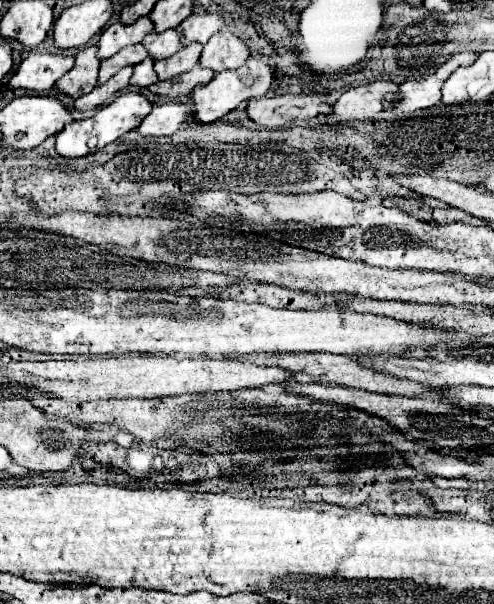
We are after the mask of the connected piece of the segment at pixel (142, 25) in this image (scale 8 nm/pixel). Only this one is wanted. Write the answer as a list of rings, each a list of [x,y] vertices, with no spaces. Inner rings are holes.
[[[143,16],[141,20],[137,20],[131,26],[123,26],[121,22],[111,24],[99,40],[99,60],[107,60],[111,56],[115,56],[121,48],[129,46],[129,44],[139,44],[143,40],[143,36],[147,36],[153,30],[153,22]]]

